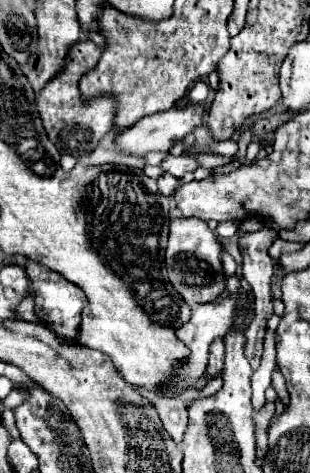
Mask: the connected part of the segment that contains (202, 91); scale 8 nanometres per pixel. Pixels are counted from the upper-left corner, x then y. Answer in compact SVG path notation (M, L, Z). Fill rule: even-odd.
M197 81L189 91L189 97L193 103L203 103L209 93L210 87L203 81Z

